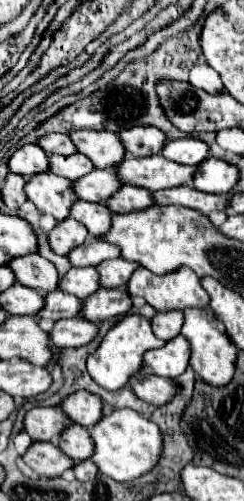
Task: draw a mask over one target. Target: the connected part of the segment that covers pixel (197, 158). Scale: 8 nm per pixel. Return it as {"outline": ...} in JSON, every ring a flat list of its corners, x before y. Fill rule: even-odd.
{"outline":[[195,137,167,141,165,149,161,151,163,157,173,159,175,163,183,163,183,165,199,165,207,159,207,153,209,153,209,145]]}

